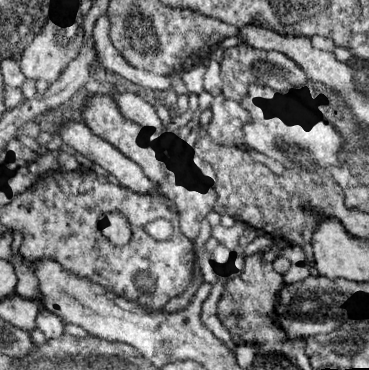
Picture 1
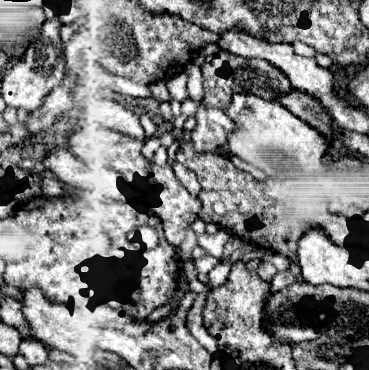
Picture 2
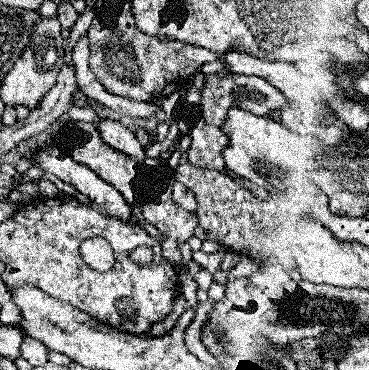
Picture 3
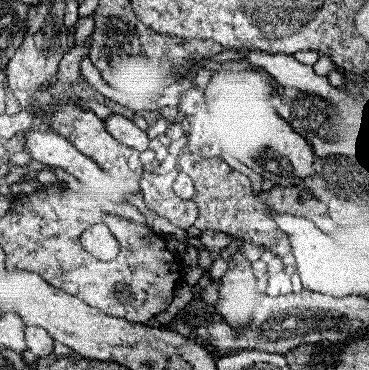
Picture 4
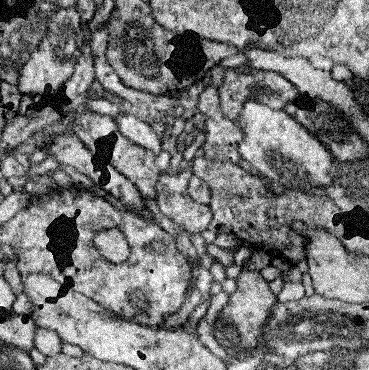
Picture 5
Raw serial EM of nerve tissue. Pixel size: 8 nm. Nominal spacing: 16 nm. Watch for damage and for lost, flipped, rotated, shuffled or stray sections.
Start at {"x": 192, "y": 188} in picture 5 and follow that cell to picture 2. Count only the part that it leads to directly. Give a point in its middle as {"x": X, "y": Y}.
{"x": 184, "y": 176}

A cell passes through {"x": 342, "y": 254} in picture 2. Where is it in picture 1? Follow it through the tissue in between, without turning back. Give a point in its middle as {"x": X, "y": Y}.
{"x": 338, "y": 256}

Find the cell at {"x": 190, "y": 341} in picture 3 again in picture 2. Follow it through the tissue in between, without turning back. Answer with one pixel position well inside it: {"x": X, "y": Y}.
{"x": 195, "y": 318}

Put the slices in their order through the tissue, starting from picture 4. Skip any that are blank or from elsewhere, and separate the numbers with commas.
4, 5, 3, 1, 2

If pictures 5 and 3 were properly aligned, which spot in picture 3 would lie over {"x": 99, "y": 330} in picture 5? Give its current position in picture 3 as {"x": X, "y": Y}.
{"x": 86, "y": 338}

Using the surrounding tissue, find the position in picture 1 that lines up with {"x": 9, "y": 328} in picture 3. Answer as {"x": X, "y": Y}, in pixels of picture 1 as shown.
{"x": 26, "y": 301}

